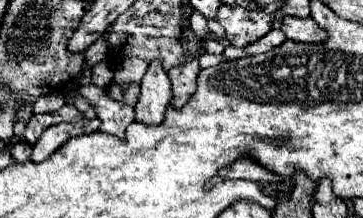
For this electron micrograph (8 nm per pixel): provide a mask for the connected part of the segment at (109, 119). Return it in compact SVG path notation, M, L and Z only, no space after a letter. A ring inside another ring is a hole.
M83 85L79 87L79 93L89 101L89 107L97 111L97 117L101 119L99 131L123 137L127 125L133 121L133 107L125 101L111 99L111 95L105 91L105 87L97 85Z

